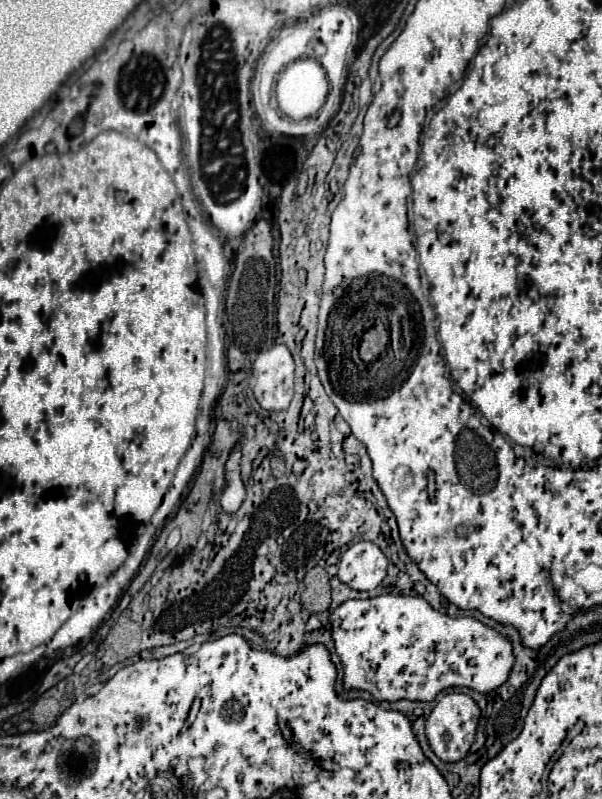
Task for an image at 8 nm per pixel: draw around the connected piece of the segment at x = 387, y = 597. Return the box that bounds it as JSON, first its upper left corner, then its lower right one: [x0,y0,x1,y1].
[329,594,513,702]

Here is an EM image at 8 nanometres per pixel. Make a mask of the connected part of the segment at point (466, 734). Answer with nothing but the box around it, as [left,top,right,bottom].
[425,692,482,762]

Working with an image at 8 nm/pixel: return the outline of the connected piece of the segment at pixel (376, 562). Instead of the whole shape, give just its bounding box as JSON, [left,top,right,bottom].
[339,542,387,590]

